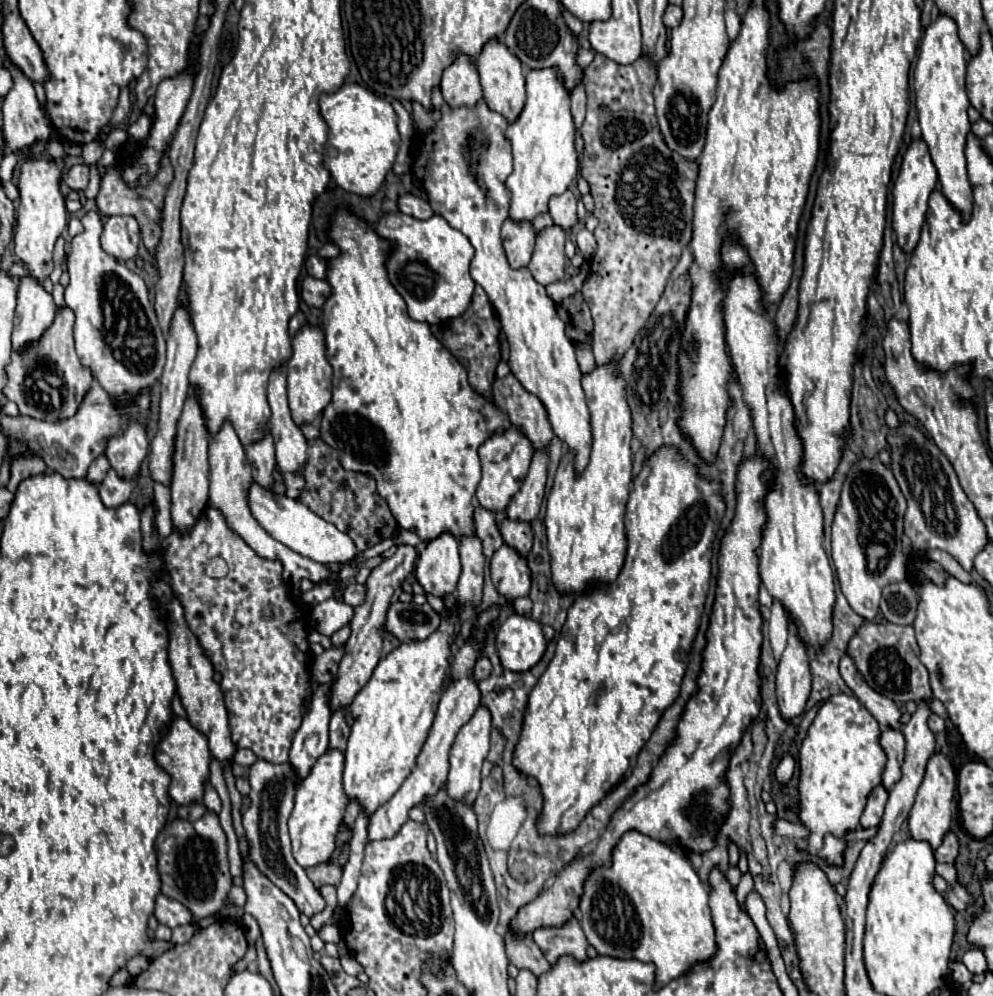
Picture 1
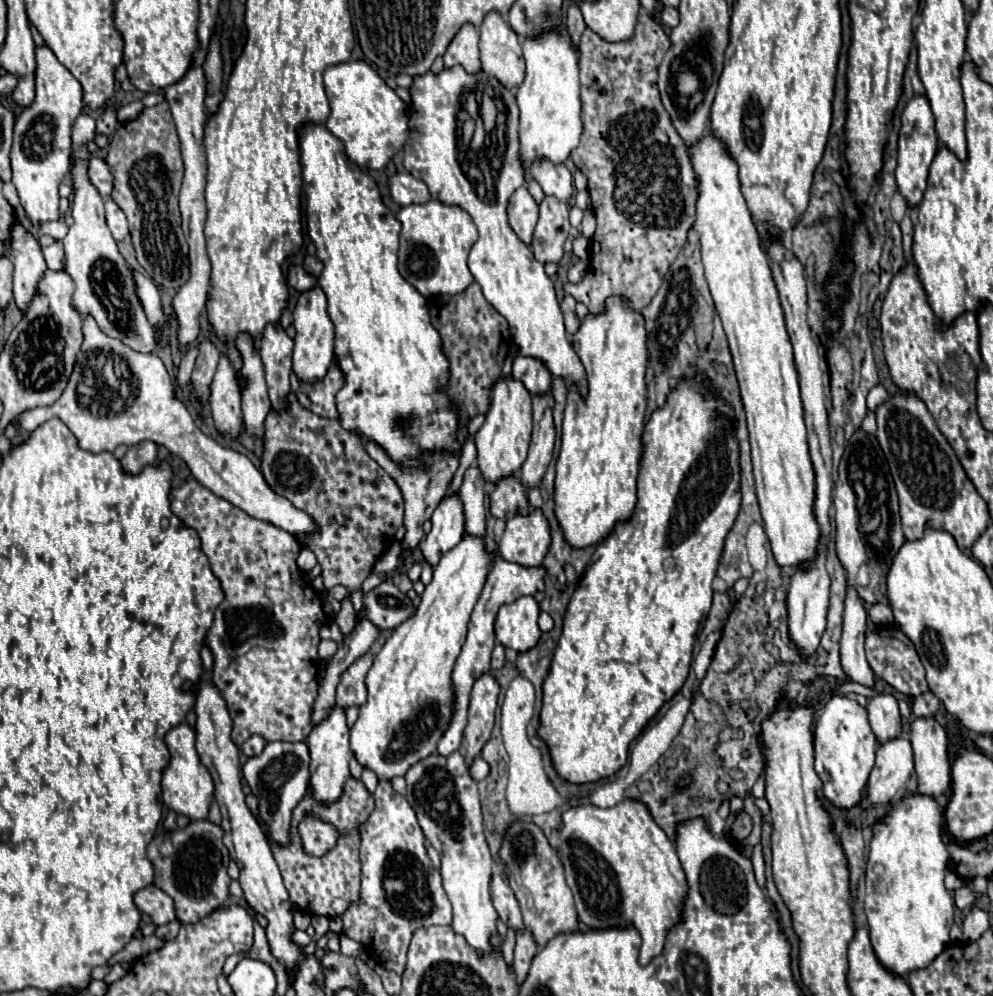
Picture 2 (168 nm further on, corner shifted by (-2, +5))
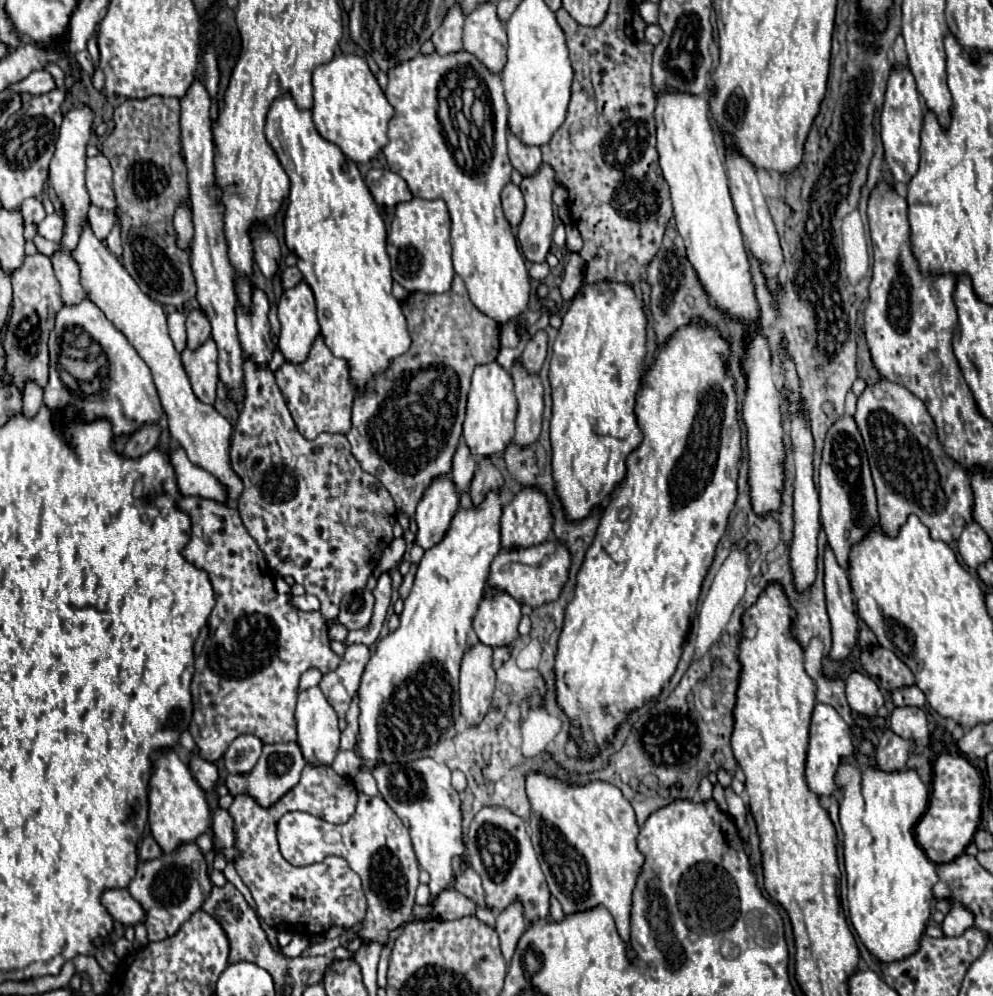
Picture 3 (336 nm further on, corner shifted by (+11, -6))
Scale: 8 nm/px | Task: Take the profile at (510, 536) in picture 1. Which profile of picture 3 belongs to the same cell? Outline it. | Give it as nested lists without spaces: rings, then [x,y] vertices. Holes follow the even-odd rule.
[[[479,460],[475,476],[471,480],[471,488],[469,488],[469,496],[471,496],[473,504],[479,506],[485,500],[487,492],[491,492],[491,490],[495,490],[495,492],[503,490],[503,476],[493,466],[491,460]]]

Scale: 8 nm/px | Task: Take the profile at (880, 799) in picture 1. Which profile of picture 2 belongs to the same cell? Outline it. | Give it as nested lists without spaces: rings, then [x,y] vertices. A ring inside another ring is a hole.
[[[896,737],[880,743],[876,749],[876,765],[868,781],[868,797],[862,807],[880,807],[884,801],[896,797],[914,773],[912,745],[906,737]]]

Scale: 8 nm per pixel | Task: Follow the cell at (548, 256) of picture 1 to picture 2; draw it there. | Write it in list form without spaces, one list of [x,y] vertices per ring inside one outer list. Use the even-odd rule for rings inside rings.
[[[546,195],[540,203],[540,219],[534,229],[530,249],[540,263],[558,263],[564,255],[564,241],[568,237],[568,205],[554,195]]]

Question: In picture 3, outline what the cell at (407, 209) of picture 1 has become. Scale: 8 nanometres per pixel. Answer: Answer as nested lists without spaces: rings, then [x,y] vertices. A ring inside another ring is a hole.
[[[371,168],[365,176],[365,182],[375,202],[383,208],[395,208],[395,204],[403,204],[413,198],[407,182],[391,170]]]

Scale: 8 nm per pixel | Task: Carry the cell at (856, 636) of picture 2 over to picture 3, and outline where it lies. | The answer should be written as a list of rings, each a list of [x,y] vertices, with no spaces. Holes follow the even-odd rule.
[[[829,548],[825,550],[825,596],[833,630],[833,648],[829,656],[837,662],[843,662],[857,644],[859,618],[855,612],[855,596],[851,592],[847,572],[837,564]]]

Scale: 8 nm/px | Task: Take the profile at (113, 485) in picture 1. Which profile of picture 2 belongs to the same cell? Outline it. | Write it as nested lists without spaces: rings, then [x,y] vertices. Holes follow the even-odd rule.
[[[142,441],[128,449],[128,453],[122,459],[122,467],[128,473],[140,473],[144,465],[152,465],[158,455],[158,445],[154,441]]]

